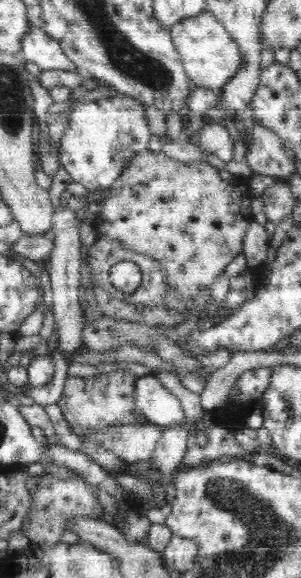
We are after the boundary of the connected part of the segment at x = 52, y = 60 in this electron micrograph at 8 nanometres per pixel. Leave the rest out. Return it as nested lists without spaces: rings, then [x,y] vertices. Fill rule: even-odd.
[[[30,25],[26,37],[22,39],[20,55],[36,63],[42,70],[65,69],[78,72],[78,66],[68,59],[60,42],[36,26]]]

